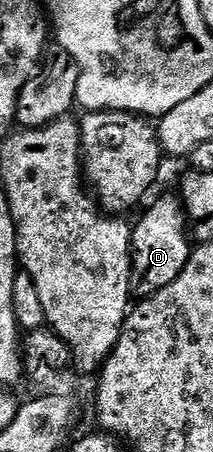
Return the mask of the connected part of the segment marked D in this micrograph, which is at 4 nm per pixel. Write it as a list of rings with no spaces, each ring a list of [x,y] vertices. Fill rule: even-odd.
[[[175,195],[156,200],[144,212],[140,221],[135,221],[132,229],[132,286],[131,295],[147,298],[161,292],[186,266],[193,245],[186,227],[184,205]],[[173,196],[173,197],[172,197]]]

